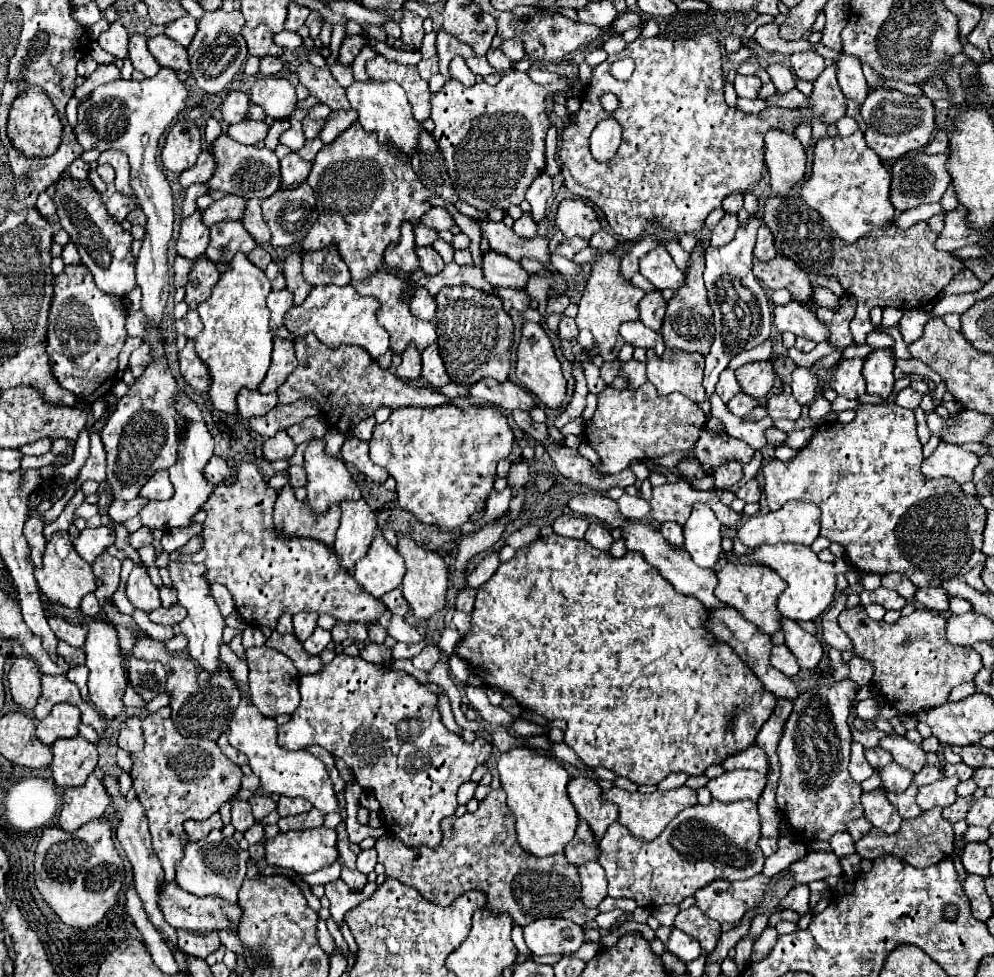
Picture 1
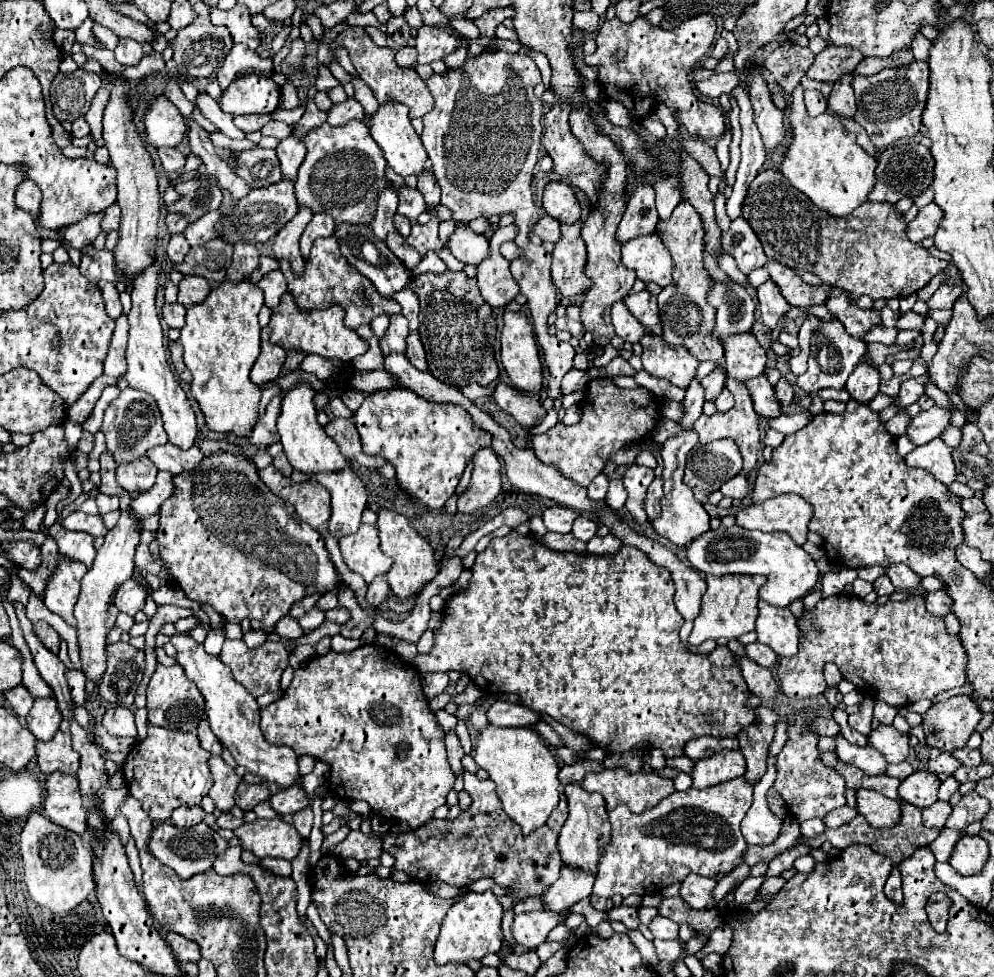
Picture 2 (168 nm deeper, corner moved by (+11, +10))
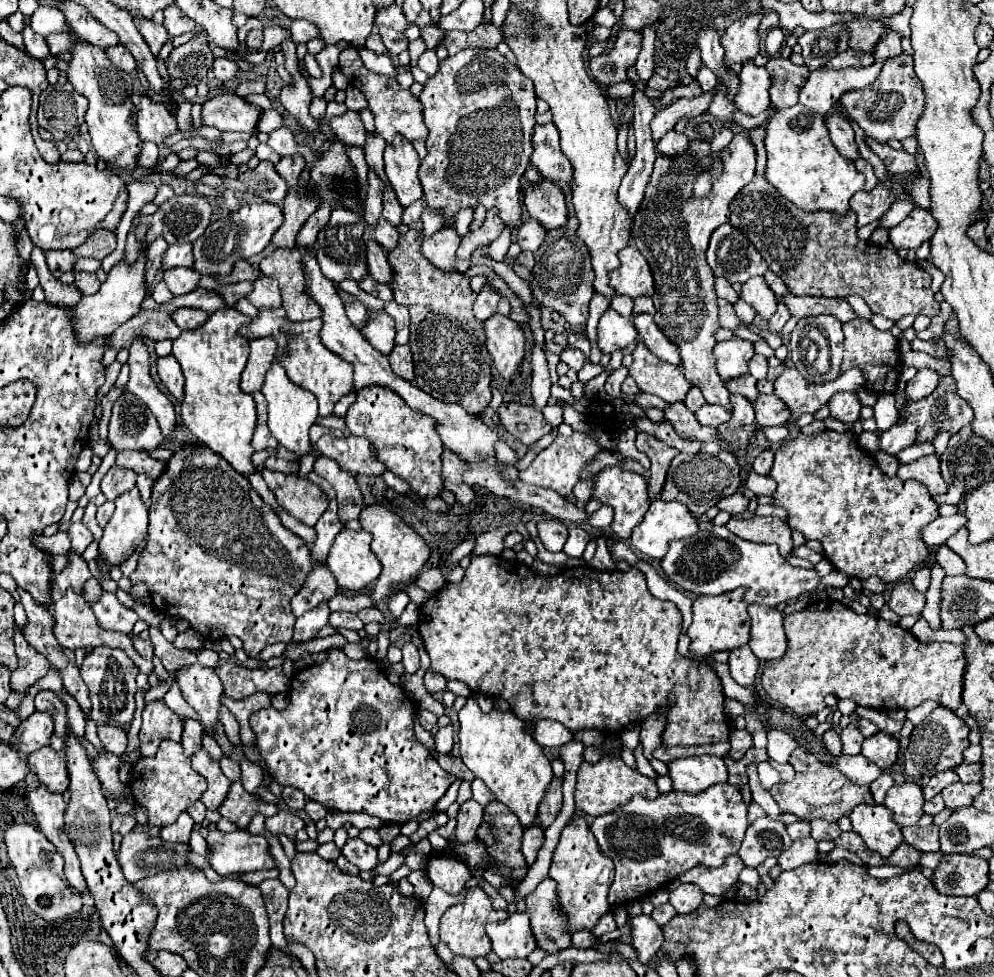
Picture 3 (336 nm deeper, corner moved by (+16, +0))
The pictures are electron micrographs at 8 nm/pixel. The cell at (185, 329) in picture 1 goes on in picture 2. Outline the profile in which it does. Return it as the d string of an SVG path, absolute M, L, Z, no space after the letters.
M165 303L161 309L161 315L163 315L167 327L181 329L185 325L185 307L181 303Z

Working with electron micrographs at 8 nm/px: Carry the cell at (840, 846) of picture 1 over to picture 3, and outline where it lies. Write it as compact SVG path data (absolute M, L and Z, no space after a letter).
M798 821L788 825L788 835L792 839L802 839L802 837L810 837L810 823L808 821Z

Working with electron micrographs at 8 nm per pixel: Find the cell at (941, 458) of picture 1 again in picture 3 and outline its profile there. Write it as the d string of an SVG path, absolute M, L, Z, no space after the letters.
M926 455L922 459L916 459L912 463L906 463L896 473L902 481L914 479L928 487L930 495L942 495L946 493L946 483L940 475L940 459L936 455Z

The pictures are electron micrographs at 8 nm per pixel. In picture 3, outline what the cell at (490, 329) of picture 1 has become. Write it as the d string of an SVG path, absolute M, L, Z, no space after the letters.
M408 231L400 235L400 243L396 249L388 251L388 261L396 267L396 279L390 283L394 291L394 301L406 305L410 311L410 347L414 355L414 373L416 385L446 403L458 403L468 413L482 413L490 403L490 355L486 349L486 335L482 321L478 321L472 313L472 305L476 301L476 293L470 289L470 281L462 273L444 273L422 255L422 239L416 231Z

